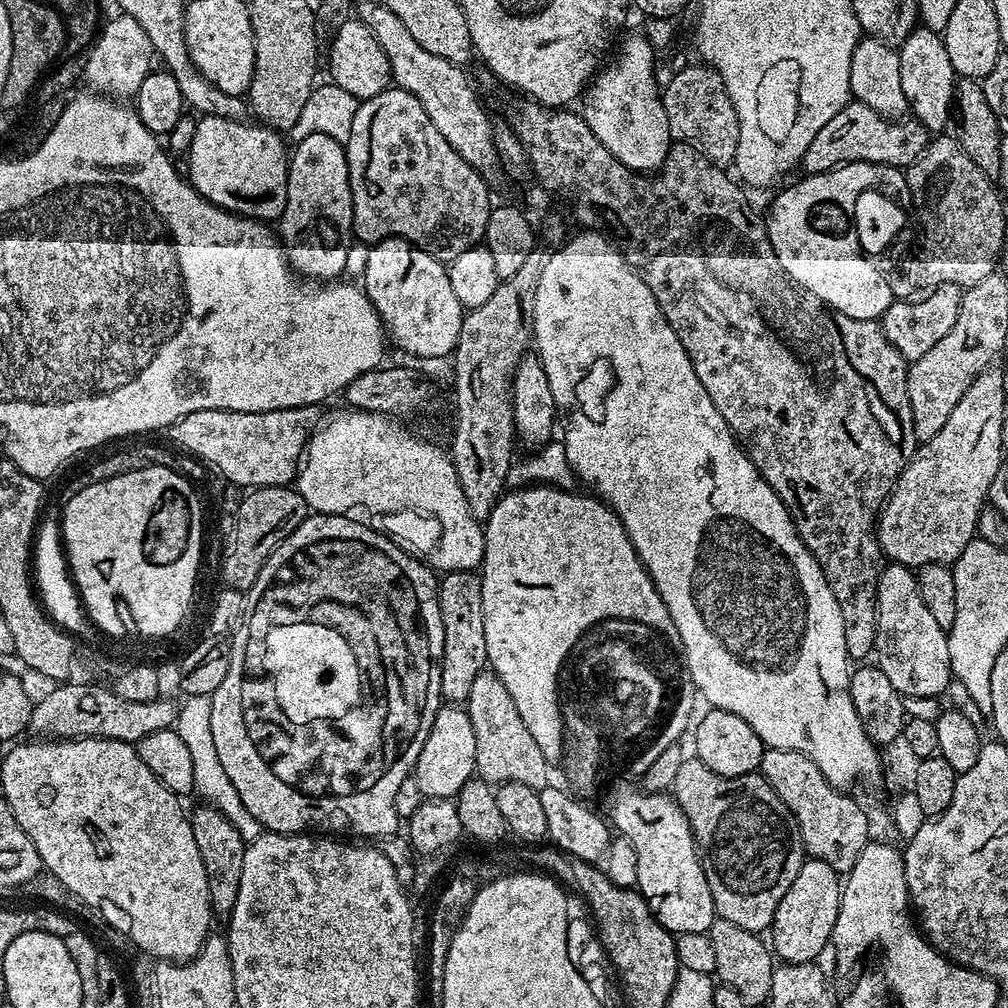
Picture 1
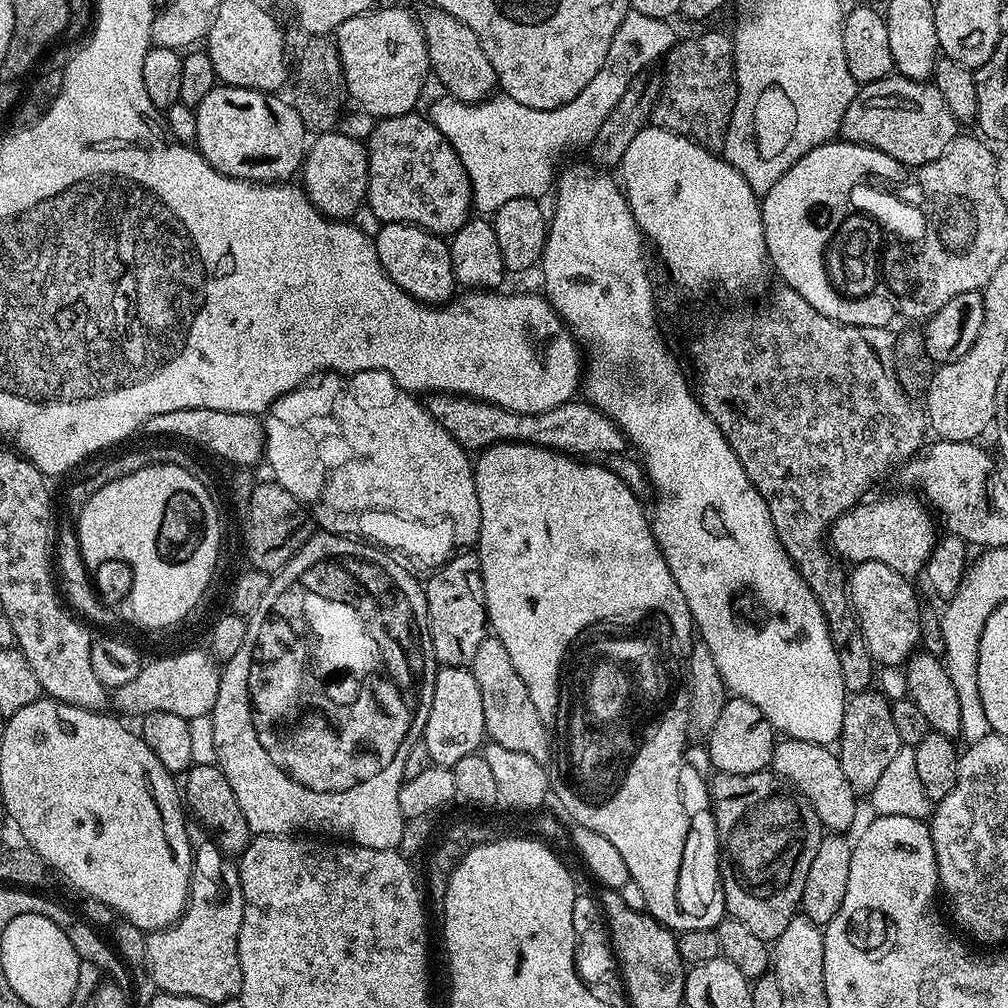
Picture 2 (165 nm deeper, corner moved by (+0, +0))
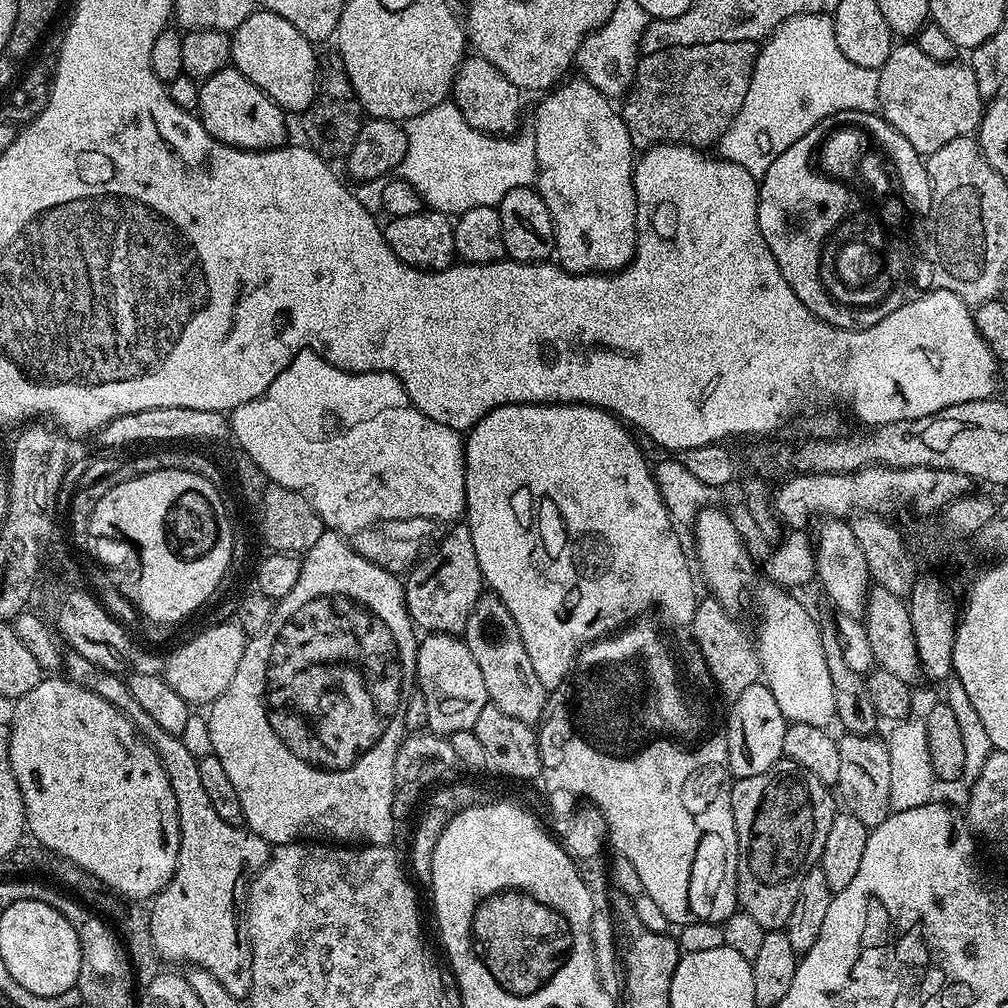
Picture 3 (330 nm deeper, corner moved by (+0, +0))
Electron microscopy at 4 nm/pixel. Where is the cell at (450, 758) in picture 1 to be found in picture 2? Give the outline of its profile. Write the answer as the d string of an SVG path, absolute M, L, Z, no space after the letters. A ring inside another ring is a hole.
M437 667L434 698L430 702L430 714L426 718L422 739L429 761L436 766L451 766L461 758L481 751L486 740L482 694L478 682L474 682L474 674L467 667Z

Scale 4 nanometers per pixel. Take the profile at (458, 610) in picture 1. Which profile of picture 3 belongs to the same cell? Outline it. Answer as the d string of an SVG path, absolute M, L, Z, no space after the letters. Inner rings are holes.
M457 522L451 525L439 537L438 543L432 550L433 552L429 556L427 553L408 569L406 579L403 581L404 604L408 607L412 623L421 633L435 634L441 632L447 636L460 636L470 618L470 610L474 610L474 602L478 602L478 598L486 591L484 575L478 566L478 558L474 554L474 538L470 538L467 523Z

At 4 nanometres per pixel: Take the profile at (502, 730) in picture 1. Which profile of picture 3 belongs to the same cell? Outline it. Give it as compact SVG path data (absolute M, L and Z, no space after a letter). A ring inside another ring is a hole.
M485 591L478 602L474 602L474 610L470 610L462 639L470 654L474 654L478 670L482 670L490 703L498 706L502 714L518 718L518 722L535 725L545 715L544 703L545 706L549 703L550 696L538 679L538 674L534 674L530 654L526 654L526 646L522 646L522 634L518 634L518 622L514 622L514 614L506 610L506 602L502 602L495 592Z

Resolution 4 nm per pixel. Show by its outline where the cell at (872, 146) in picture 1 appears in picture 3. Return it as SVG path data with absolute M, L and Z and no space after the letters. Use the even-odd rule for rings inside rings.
M900 42L878 69L879 115L925 158L934 150L942 150L946 142L975 133L984 117L986 100L978 90L974 70L967 63L960 63L943 64L926 58L914 42Z

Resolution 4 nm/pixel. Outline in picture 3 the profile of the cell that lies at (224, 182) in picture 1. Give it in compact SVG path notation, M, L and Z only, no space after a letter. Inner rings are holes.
M227 66L214 73L199 85L200 109L198 115L206 130L218 142L235 148L244 148L248 152L262 152L269 148L278 148L285 143L288 136L286 113L250 78L246 78L237 68Z

